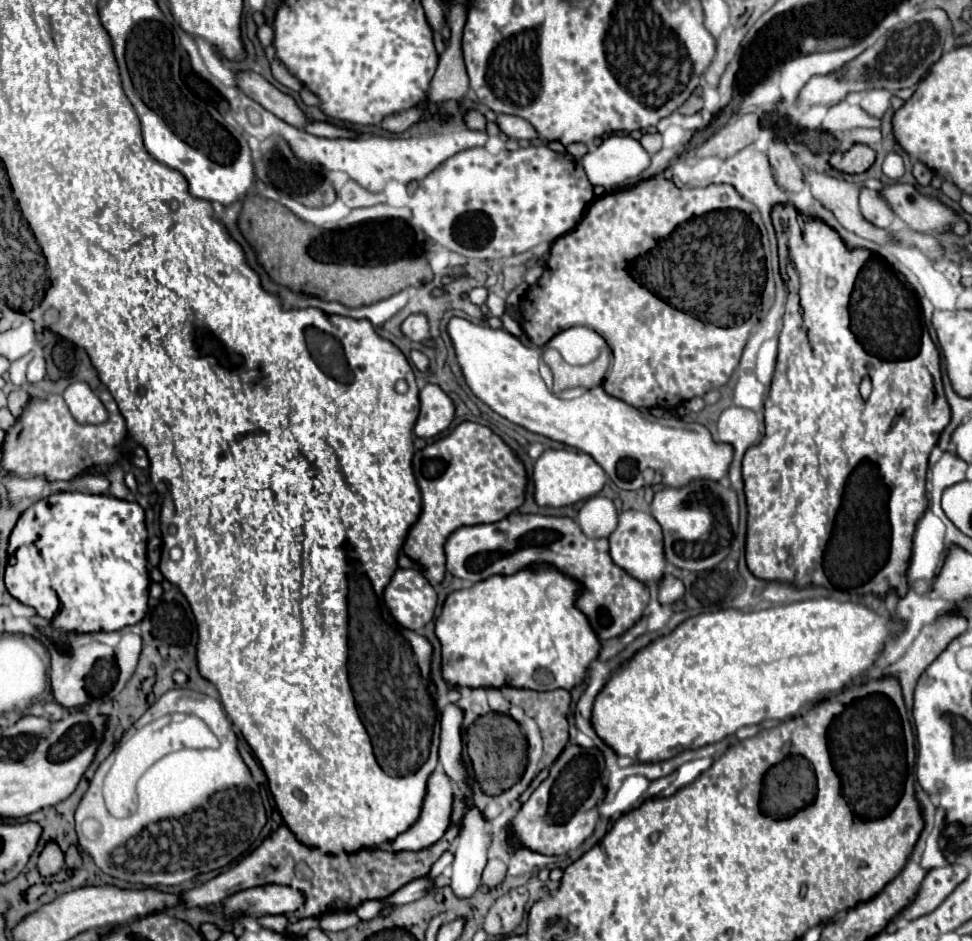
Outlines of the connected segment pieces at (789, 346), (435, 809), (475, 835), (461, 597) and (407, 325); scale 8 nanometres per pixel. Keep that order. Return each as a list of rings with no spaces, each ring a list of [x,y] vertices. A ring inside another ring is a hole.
[[[790,206],[774,208],[772,212],[778,250],[780,250],[780,272],[788,286],[788,302],[784,314],[784,328],[780,334],[778,348],[778,364],[772,378],[770,394],[764,404],[766,416],[766,432],[758,446],[748,448],[742,474],[744,478],[744,494],[748,504],[748,532],[746,532],[746,566],[748,570],[760,578],[770,582],[792,582],[794,586],[822,586],[836,590],[854,590],[854,596],[878,596],[886,598],[890,592],[896,596],[904,596],[908,592],[908,566],[912,552],[912,536],[920,516],[928,508],[926,500],[926,472],[928,472],[928,456],[938,442],[940,432],[950,422],[950,406],[942,388],[940,374],[940,354],[930,340],[930,334],[924,324],[920,302],[912,290],[912,286],[894,272],[888,262],[880,256],[874,256],[870,250],[848,250],[838,232],[826,226],[822,220],[810,220],[800,216]],[[864,378],[872,380],[872,394],[864,402],[860,398],[858,386]]]
[[[432,772],[426,784],[426,796],[418,820],[402,834],[398,834],[390,846],[392,850],[420,850],[428,848],[442,838],[450,826],[452,814],[452,786],[444,772]]]
[[[476,808],[464,816],[456,844],[450,888],[456,898],[470,898],[480,888],[480,876],[492,844],[492,834],[488,832],[486,822]]]
[[[550,566],[520,570],[512,576],[490,576],[466,590],[452,592],[436,620],[436,636],[442,644],[442,678],[456,690],[462,688],[526,688],[570,690],[582,682],[588,664],[598,656],[600,644],[586,616],[574,606],[580,584]]]
[[[410,314],[400,328],[402,328],[402,334],[414,342],[422,342],[430,336],[430,322],[424,314]]]

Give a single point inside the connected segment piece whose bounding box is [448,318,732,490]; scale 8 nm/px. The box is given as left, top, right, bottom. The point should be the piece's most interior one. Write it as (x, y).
(636, 449)

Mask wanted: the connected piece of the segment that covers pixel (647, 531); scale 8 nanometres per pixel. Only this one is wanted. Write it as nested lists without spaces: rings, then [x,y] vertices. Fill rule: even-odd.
[[[622,512],[618,518],[616,530],[610,534],[610,556],[614,564],[618,564],[628,574],[636,576],[642,582],[660,582],[660,576],[664,576],[666,560],[662,550],[662,528],[656,524],[652,514],[648,512]]]

